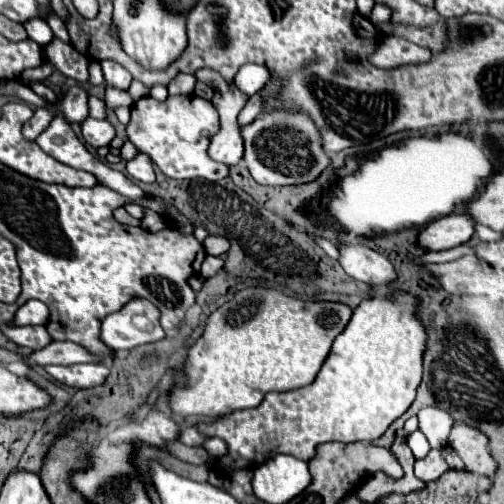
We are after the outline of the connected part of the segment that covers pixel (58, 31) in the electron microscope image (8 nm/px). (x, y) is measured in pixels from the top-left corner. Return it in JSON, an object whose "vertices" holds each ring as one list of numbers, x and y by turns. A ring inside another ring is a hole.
{"vertices":[[52,12,50,14,50,18,46,20,48,22,48,26,52,28,52,32,54,32,54,36,58,36,62,42,66,42,66,44,70,44,70,36,68,36,68,30,66,30,66,24]]}

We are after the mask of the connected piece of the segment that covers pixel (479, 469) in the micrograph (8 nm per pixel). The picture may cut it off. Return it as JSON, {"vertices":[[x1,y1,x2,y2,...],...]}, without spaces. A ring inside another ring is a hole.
{"vertices":[[456,422,450,434,450,446,462,458,466,470,492,478,496,474,494,458,488,452,488,438,480,430,472,430,464,422]]}

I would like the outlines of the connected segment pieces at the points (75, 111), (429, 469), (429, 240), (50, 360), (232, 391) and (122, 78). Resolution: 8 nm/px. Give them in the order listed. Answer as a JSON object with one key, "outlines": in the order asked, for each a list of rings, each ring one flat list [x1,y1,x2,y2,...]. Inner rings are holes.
{"outlines":[[[82,86,68,88,60,110,64,112,68,122,84,122,84,118,88,116,88,92]],[[430,450,430,454,422,460,416,462,416,476,424,482,430,482,430,480,438,480,444,472,448,472,450,466,446,464,446,460,442,458,440,450]],[[450,214,430,222,428,228,422,228,418,242,428,250,448,250,468,242,472,232,474,220,470,218,470,214]],[[50,342,46,348,32,352,32,356,26,358,28,364,80,364,80,362,102,362,98,356,84,350,84,346,78,346,74,342]],[[252,286,236,292,230,302,208,316,204,334,188,350,184,366,188,386,172,396,170,406,174,414,178,418,186,418,190,414,218,418,234,410,258,406,268,392,286,392,314,382,330,354,334,338,346,328,350,318,352,308,342,302,304,302,266,286]],[[102,60,102,70,104,70,104,78,106,78,106,84,112,84,116,88,122,88,122,90,128,90,130,88,130,82,132,82,132,74,118,62,114,60]]]}

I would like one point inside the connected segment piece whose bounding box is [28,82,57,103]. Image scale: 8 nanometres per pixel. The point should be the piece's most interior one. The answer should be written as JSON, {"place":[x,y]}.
{"place":[39,88]}

